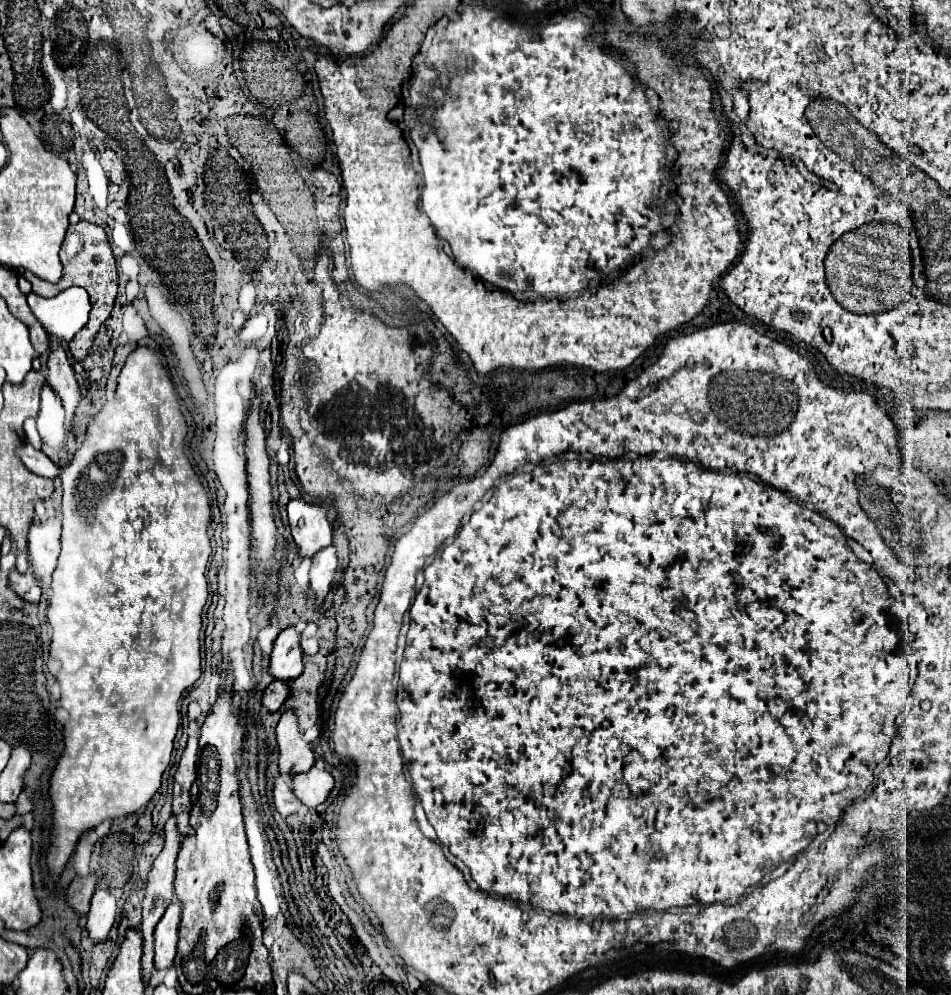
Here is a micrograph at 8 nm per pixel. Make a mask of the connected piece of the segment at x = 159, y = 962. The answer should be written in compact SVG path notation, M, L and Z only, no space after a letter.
M173 901L155 929L155 967L171 967L177 953L179 941L179 923L181 923L181 903Z

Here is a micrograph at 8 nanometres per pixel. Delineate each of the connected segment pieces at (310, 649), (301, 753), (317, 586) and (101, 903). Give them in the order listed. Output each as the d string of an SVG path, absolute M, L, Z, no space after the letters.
M307 623L307 629L301 633L301 647L305 649L305 655L315 655L319 651L319 637L317 637L319 625Z
M287 709L277 725L277 743L279 743L279 769L281 773L297 775L309 771L315 765L313 745L303 739L299 731L299 719L293 709Z
M329 545L329 547L325 547L313 555L313 565L311 565L309 577L311 577L311 589L315 591L319 605L323 601L323 597L329 593L339 565L341 563L337 559L335 545Z
M97 889L91 899L91 909L87 913L89 935L97 941L107 939L117 917L117 899L109 889Z

